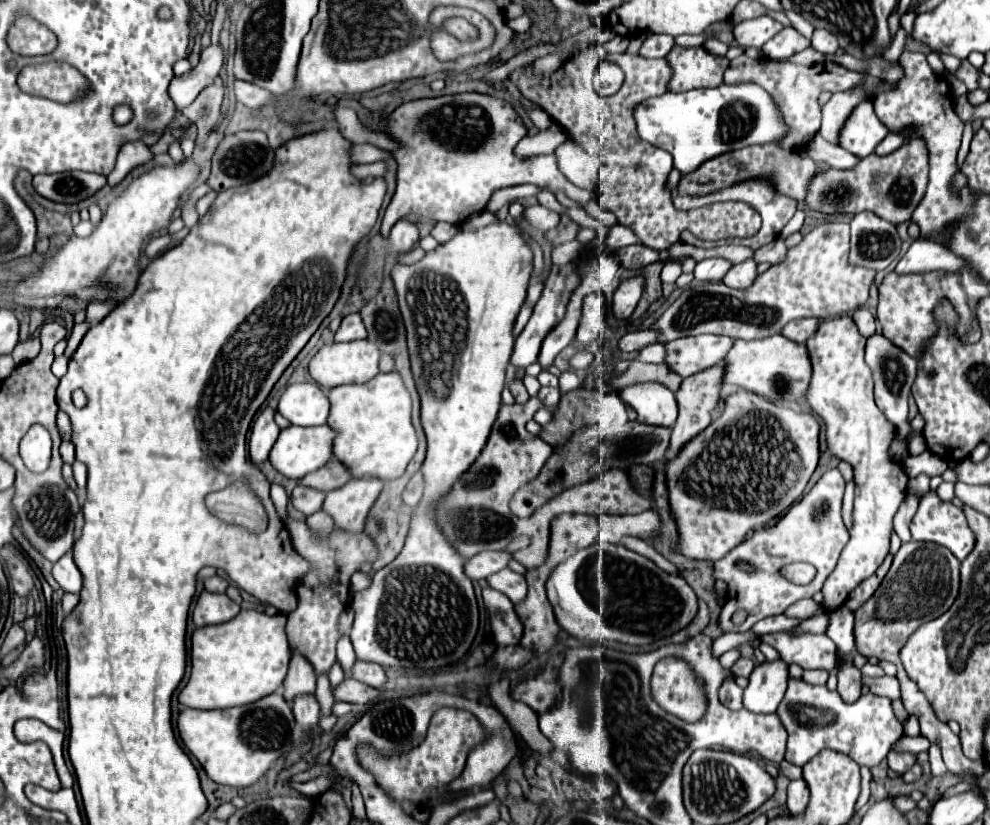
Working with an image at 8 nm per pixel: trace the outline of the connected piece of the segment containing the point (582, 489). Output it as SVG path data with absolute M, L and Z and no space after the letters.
M608 469L608 471L600 473L596 479L590 479L588 483L582 483L582 485L574 485L574 487L562 491L560 495L556 495L554 507L546 507L546 515L554 515L554 519L558 515L562 515L562 511L586 511L590 515L600 515L600 513L628 515L628 513L642 513L650 507L652 507L652 501L638 495L630 487L628 475L622 469Z

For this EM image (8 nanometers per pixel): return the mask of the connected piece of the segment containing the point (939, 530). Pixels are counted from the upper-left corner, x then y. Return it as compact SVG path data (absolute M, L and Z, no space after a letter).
M934 491L920 499L918 511L910 523L914 541L930 541L948 547L960 561L974 547L974 535L962 509L944 502Z

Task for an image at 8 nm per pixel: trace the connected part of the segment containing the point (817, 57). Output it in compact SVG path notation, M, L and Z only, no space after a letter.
M811 46L806 50L791 56L790 58L777 60L779 63L790 62L793 64L807 66L811 66L814 65L814 63L816 64L822 61L824 61L824 56Z

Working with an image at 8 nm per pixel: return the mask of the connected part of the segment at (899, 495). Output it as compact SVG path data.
M850 315L820 321L814 337L808 339L812 381L806 399L814 413L818 413L826 423L826 437L832 455L848 461L854 467L856 479L850 541L842 549L836 569L822 587L822 605L826 611L842 607L848 595L882 565L890 547L892 519L906 499L908 477L902 471L902 465L888 457L888 447L894 439L894 425L874 403L874 383L870 369L864 363L864 343L866 339L860 335L858 327L854 327L854 319Z

